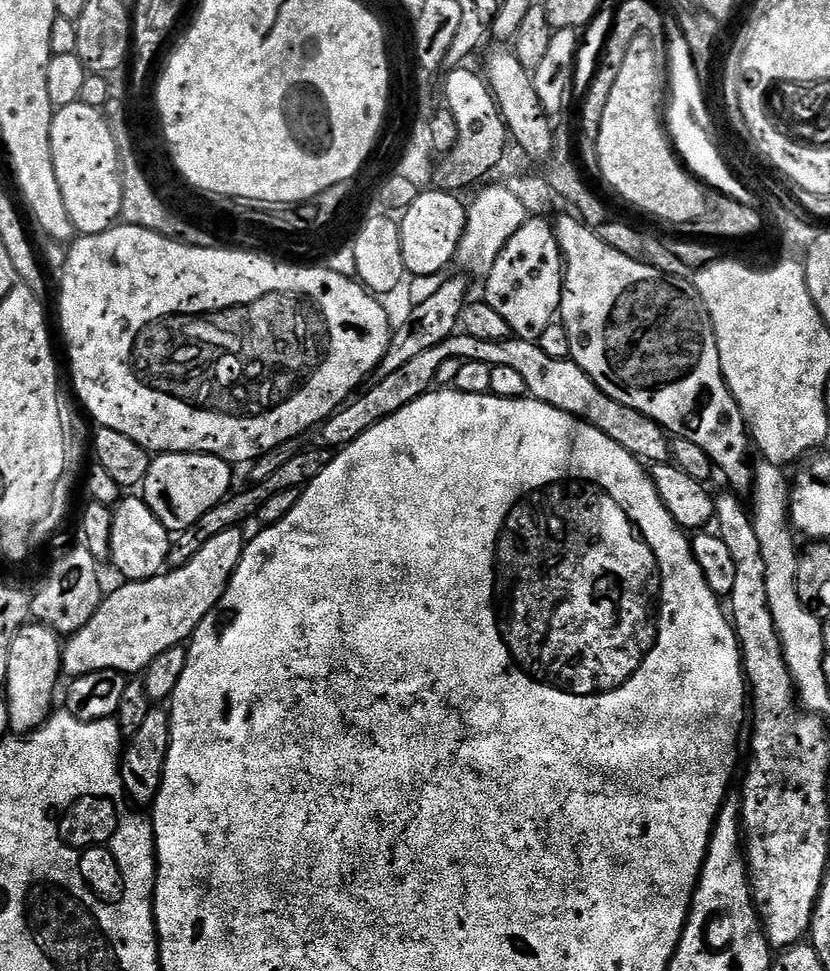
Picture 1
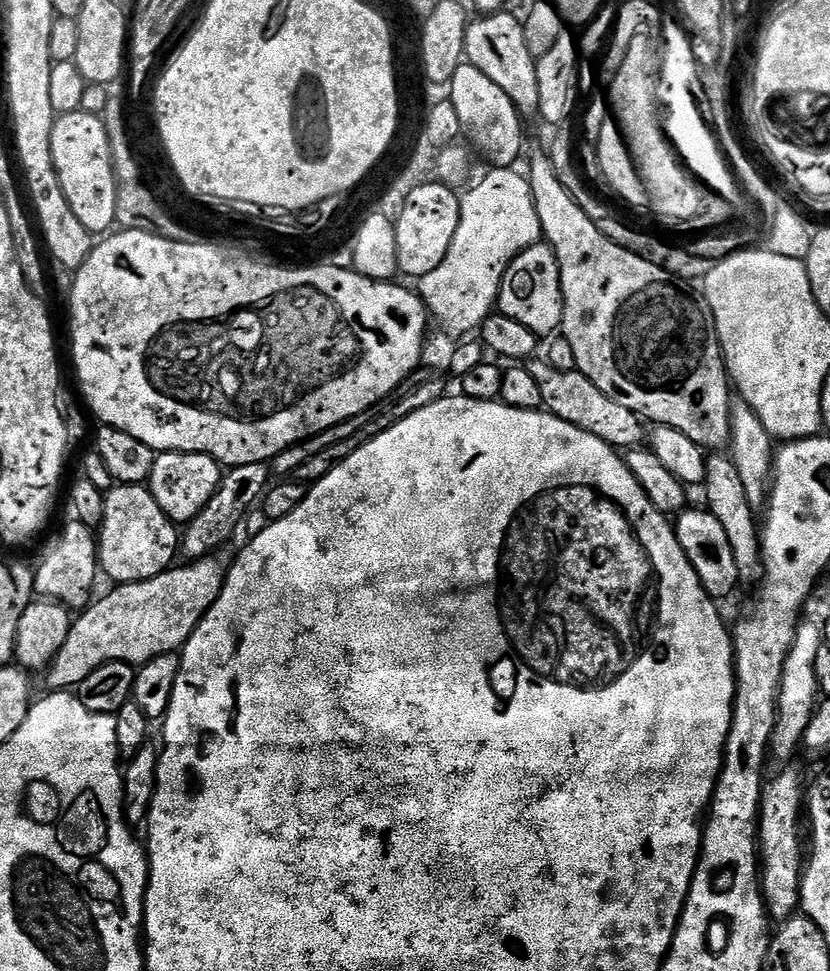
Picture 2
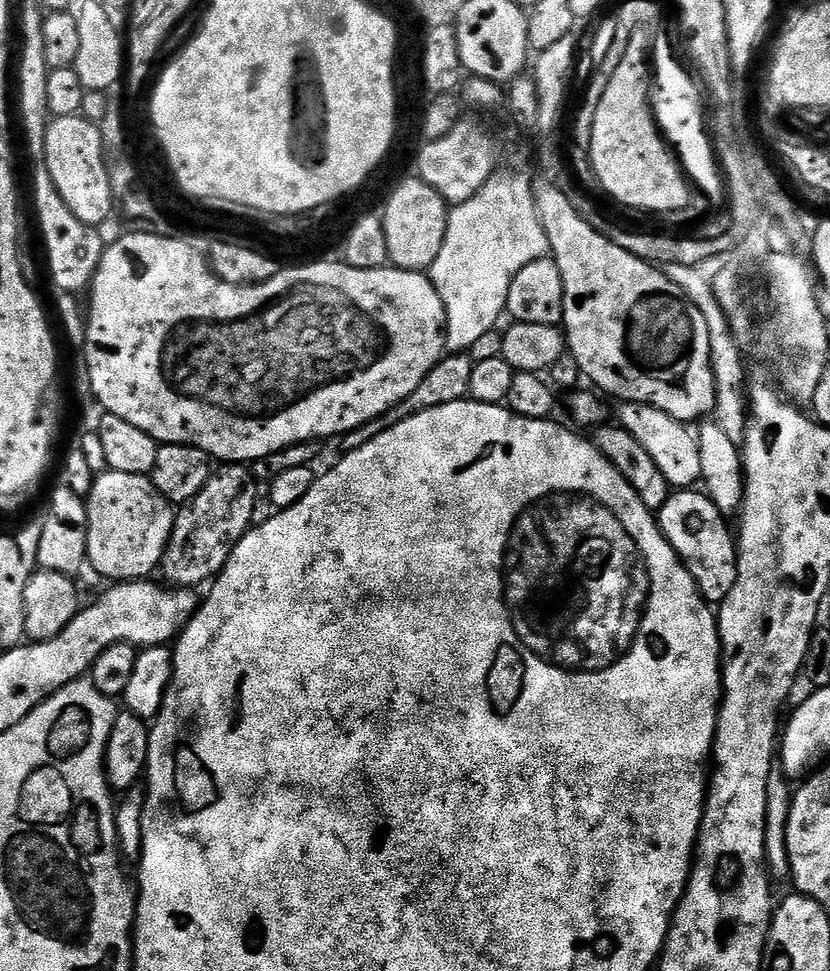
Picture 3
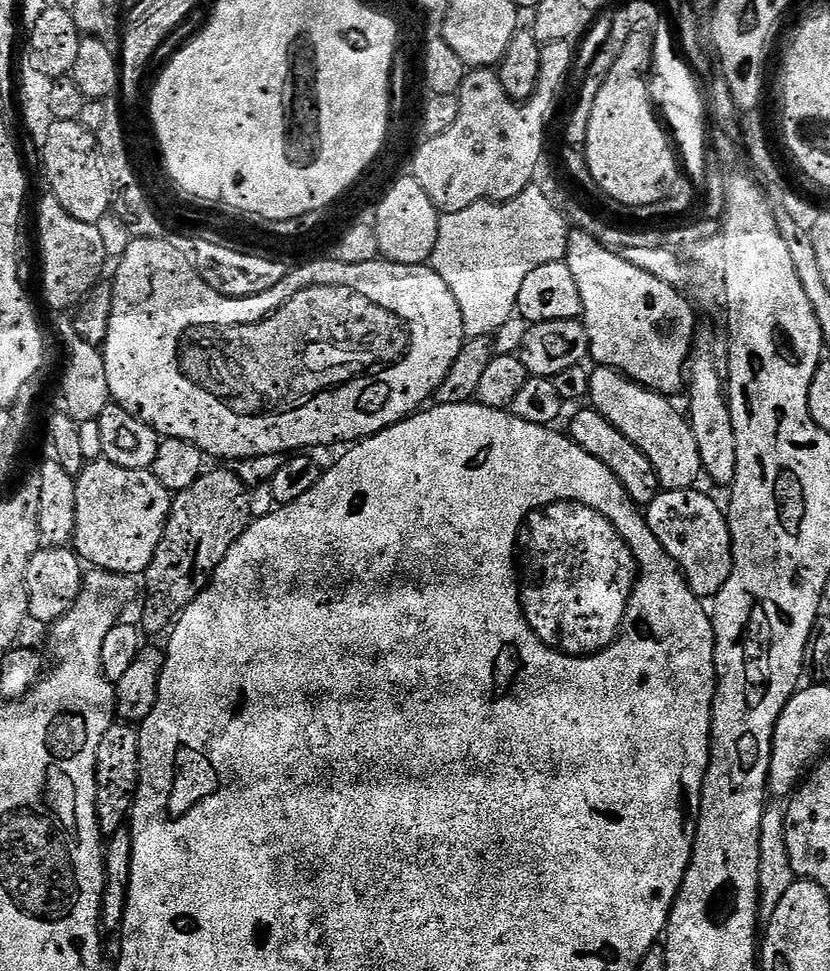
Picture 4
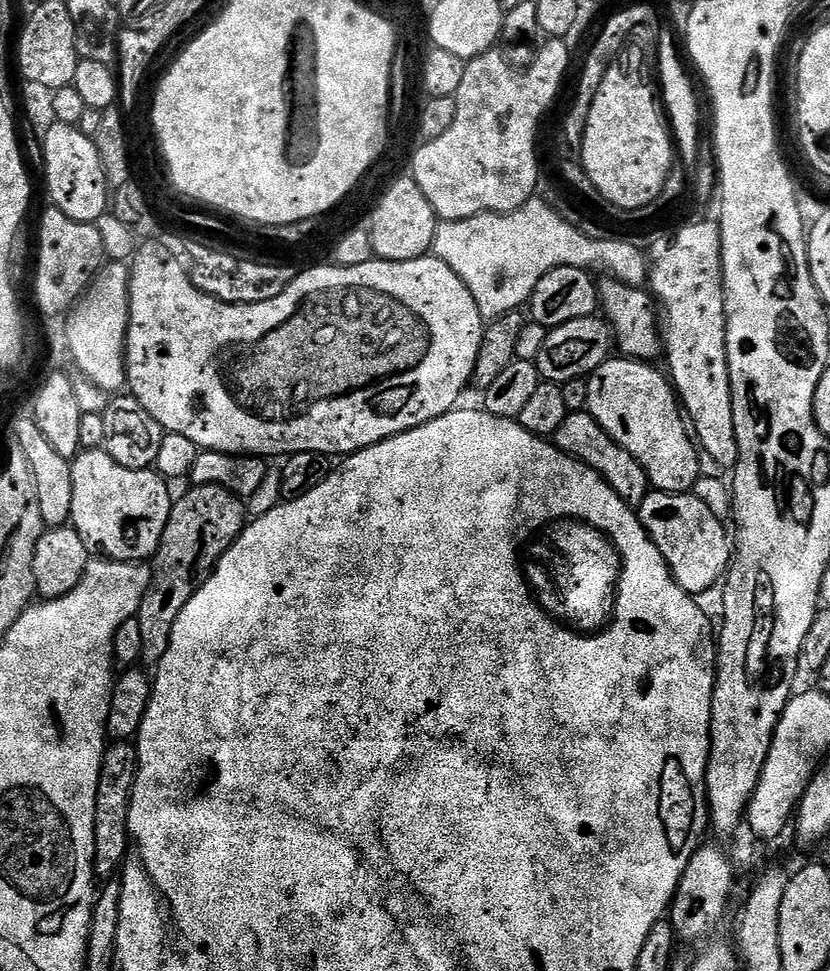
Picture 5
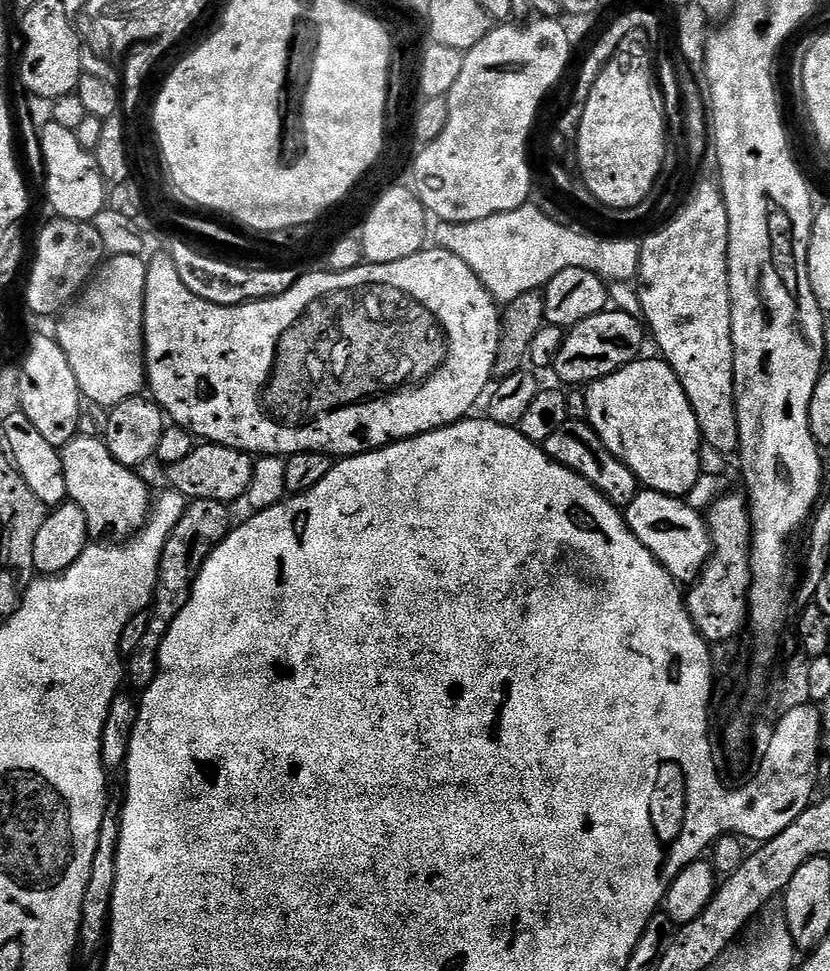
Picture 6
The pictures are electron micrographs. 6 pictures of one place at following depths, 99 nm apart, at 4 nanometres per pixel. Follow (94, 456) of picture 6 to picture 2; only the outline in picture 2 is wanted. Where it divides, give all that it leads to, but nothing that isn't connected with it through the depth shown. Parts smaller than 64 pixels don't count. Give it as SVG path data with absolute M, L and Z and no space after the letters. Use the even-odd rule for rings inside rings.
M119 484L105 493L103 522L98 529L97 555L101 571L104 571L116 584L136 584L148 581L165 572L173 565L176 552L180 548L180 534L168 515L154 501L151 491L141 484Z

